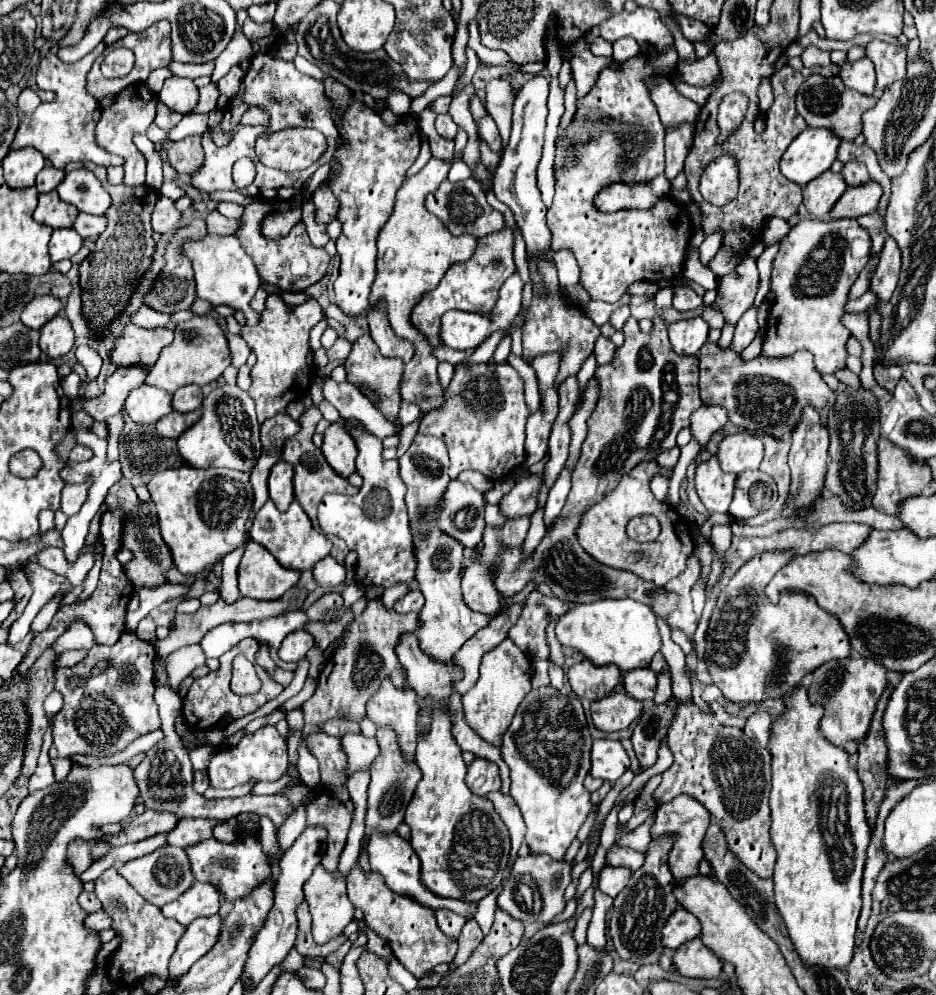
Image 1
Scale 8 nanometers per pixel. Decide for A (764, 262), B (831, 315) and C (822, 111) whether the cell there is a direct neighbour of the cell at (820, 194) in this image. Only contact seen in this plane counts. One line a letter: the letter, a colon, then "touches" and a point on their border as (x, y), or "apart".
A: apart
B: touches (819, 218)
C: apart

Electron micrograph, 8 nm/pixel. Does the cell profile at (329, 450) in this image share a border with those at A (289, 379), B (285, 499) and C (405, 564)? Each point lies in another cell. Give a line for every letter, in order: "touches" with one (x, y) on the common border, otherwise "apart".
A: apart
B: apart
C: touches (356, 446)

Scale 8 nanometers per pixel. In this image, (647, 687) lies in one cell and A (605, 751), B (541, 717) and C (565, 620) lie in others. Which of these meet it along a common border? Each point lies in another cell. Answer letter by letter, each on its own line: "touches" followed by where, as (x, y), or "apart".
A: apart
B: apart
C: touches (635, 668)

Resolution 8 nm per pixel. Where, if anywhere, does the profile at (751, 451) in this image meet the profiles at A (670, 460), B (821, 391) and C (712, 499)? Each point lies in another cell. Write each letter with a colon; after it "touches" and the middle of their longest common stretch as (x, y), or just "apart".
A: apart
B: touches (749, 432)
C: touches (722, 468)

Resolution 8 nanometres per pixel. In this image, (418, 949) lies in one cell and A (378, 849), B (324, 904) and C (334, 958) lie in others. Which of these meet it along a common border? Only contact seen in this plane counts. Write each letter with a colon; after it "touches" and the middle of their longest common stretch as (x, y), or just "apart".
A: touches (401, 894)
B: touches (347, 893)
C: apart

